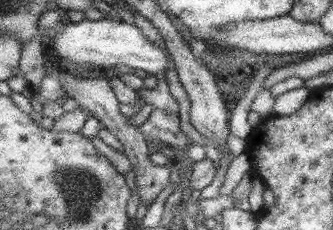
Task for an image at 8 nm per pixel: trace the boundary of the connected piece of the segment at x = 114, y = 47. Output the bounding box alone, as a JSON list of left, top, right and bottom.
[47,18,172,76]

